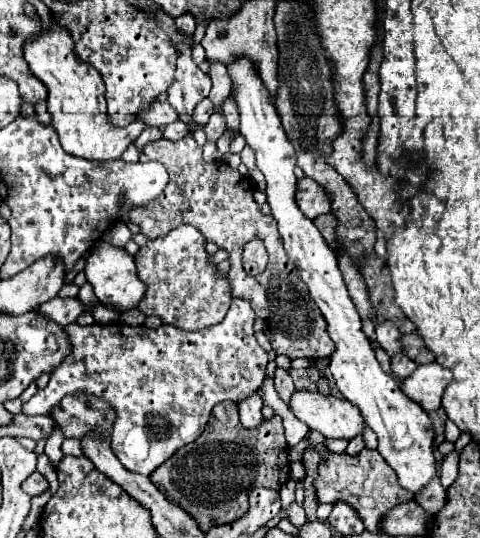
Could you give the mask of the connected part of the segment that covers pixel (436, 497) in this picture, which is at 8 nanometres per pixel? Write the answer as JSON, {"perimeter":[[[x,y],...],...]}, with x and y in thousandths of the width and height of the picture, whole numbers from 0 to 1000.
{"perimeter":[[[904,888],[900,896],[892,896],[879,911],[871,911],[863,918],[863,929],[892,952],[892,955],[908,955],[917,948],[917,941],[925,941],[929,933],[929,911],[917,903],[913,888]]]}

